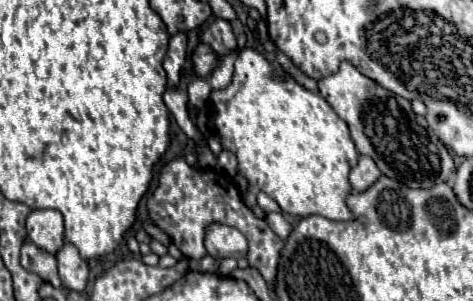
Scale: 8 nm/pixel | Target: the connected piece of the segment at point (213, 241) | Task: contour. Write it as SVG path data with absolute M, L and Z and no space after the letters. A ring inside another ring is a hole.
M210 223L206 229L206 237L204 237L204 245L208 255L222 259L222 257L244 257L248 251L248 243L246 237L230 227L230 225L222 225L222 223Z

